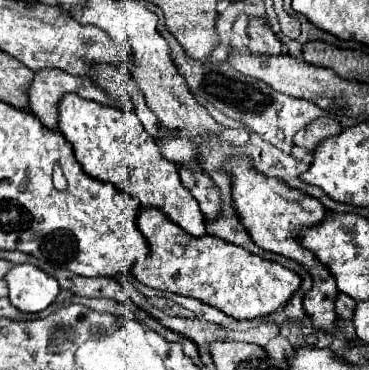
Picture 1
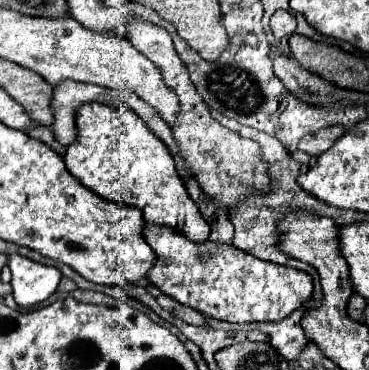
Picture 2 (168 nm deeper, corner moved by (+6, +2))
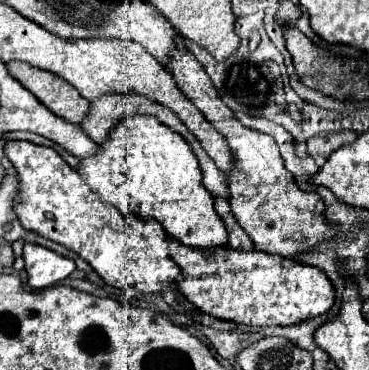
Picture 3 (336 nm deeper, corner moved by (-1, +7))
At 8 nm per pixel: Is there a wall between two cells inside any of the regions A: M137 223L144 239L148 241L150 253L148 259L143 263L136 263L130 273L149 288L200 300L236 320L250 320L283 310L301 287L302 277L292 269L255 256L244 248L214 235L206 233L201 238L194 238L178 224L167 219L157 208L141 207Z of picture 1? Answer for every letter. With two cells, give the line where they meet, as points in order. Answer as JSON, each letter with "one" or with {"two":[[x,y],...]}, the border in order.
{"A":"one"}

